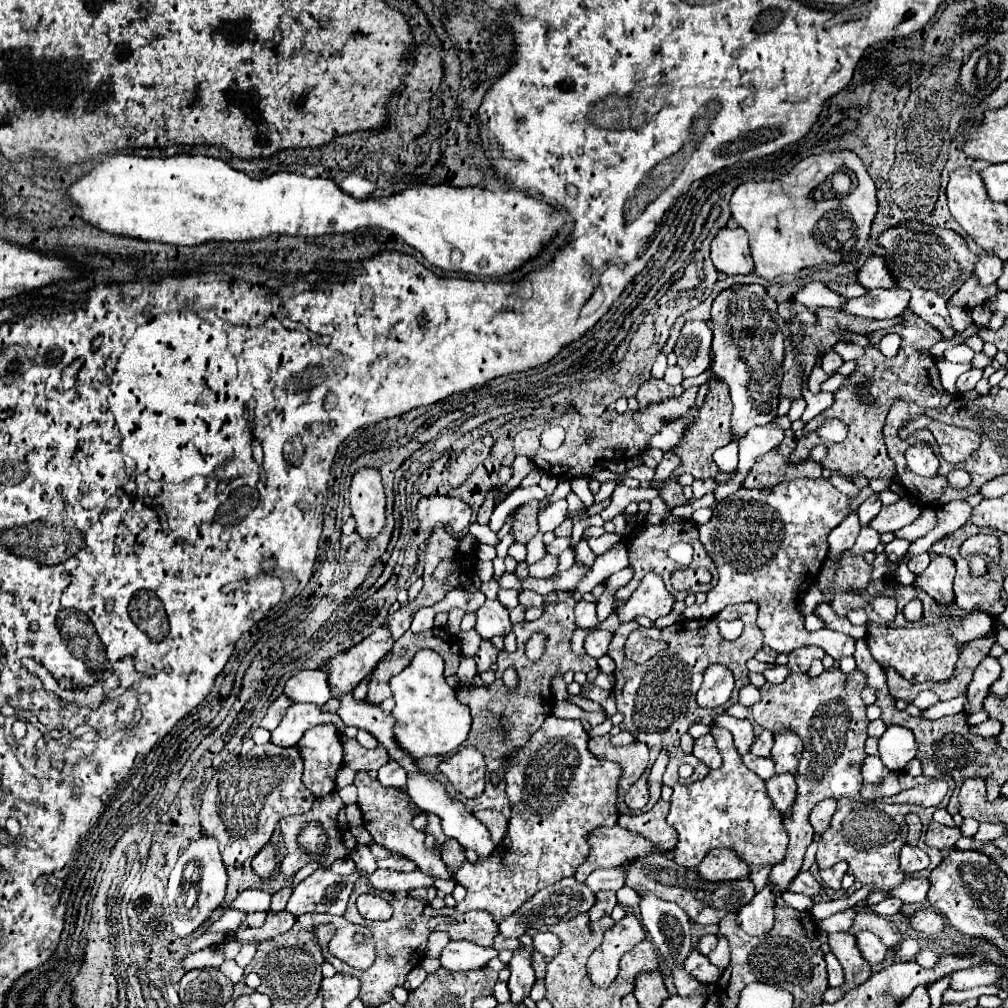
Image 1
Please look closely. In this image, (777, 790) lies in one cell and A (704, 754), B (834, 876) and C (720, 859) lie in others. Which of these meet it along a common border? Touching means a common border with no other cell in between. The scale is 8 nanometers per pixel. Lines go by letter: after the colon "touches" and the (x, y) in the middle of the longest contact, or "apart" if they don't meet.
A: apart
B: apart
C: apart

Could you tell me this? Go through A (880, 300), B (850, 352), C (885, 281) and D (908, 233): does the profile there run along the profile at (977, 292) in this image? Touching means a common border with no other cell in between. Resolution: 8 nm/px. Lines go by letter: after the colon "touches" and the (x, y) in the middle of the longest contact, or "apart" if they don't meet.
A: apart
B: apart
C: apart
D: touches (958, 288)

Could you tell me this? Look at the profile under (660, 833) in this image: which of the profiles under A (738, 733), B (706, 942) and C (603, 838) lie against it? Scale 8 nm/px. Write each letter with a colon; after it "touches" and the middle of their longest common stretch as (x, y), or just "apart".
A: apart
B: apart
C: touches (638, 835)

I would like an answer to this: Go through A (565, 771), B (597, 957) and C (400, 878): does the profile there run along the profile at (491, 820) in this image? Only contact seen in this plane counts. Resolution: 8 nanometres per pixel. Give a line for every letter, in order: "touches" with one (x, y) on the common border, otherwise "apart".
A: touches (505, 833)
B: apart
C: apart

